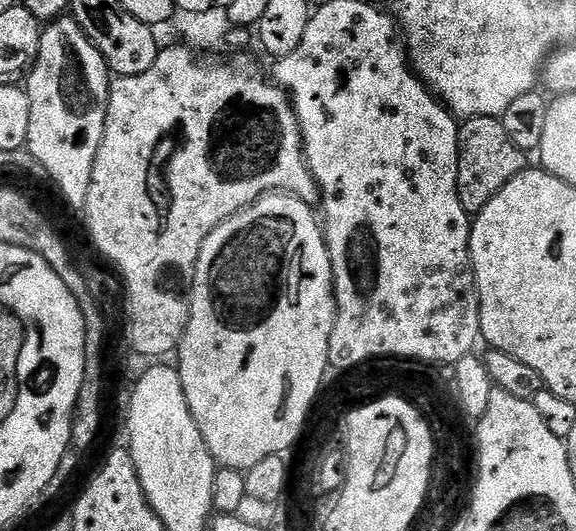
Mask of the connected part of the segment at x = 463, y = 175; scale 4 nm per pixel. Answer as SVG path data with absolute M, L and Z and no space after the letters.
M472 117L461 124L460 131L464 137L458 141L458 196L460 205L473 217L521 171L527 170L528 155L508 137L501 118Z

